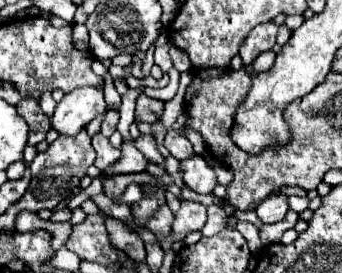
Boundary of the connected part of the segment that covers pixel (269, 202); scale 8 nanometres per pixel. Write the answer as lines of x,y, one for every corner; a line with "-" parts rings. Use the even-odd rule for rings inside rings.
278,194
278,196
268,196
258,208
256,208
256,214
258,218
262,220
262,224
276,224
280,222
286,212
288,212
288,198

